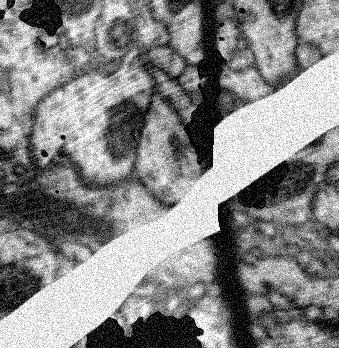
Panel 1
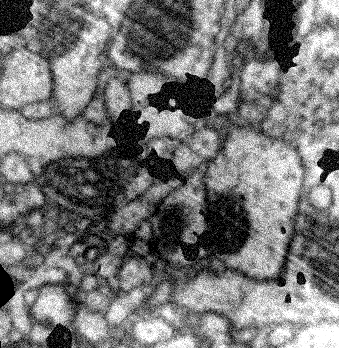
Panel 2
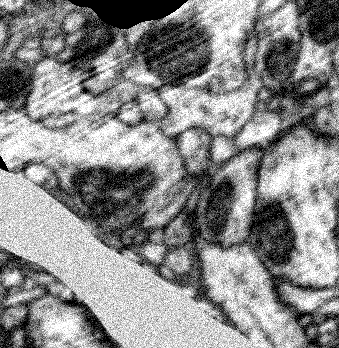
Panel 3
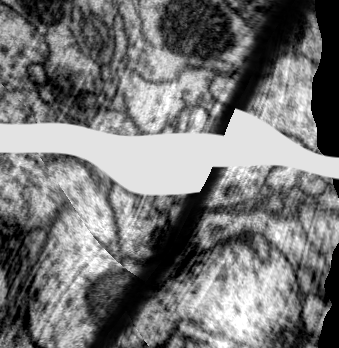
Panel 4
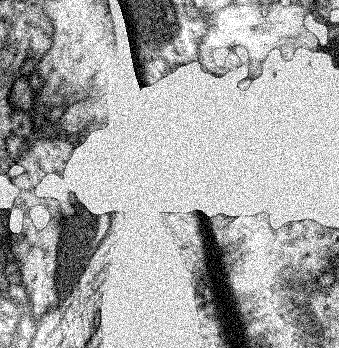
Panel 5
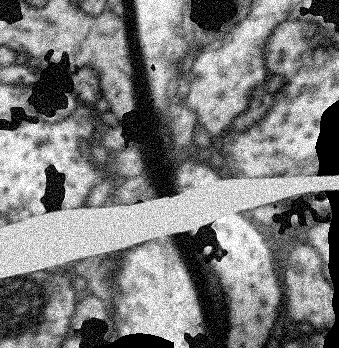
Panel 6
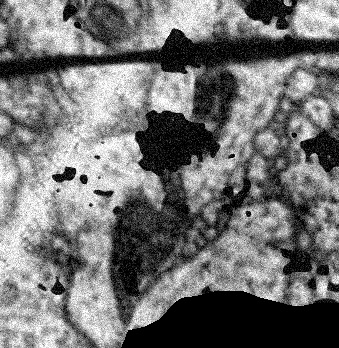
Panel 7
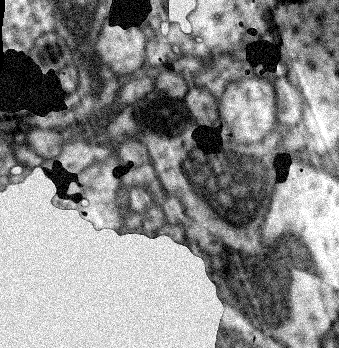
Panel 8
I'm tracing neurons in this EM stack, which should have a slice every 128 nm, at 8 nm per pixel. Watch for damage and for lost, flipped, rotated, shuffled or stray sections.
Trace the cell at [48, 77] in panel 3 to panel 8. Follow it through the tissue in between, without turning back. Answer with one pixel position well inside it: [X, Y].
[120, 44]

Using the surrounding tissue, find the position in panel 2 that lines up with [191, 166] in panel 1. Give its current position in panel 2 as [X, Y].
[165, 251]

